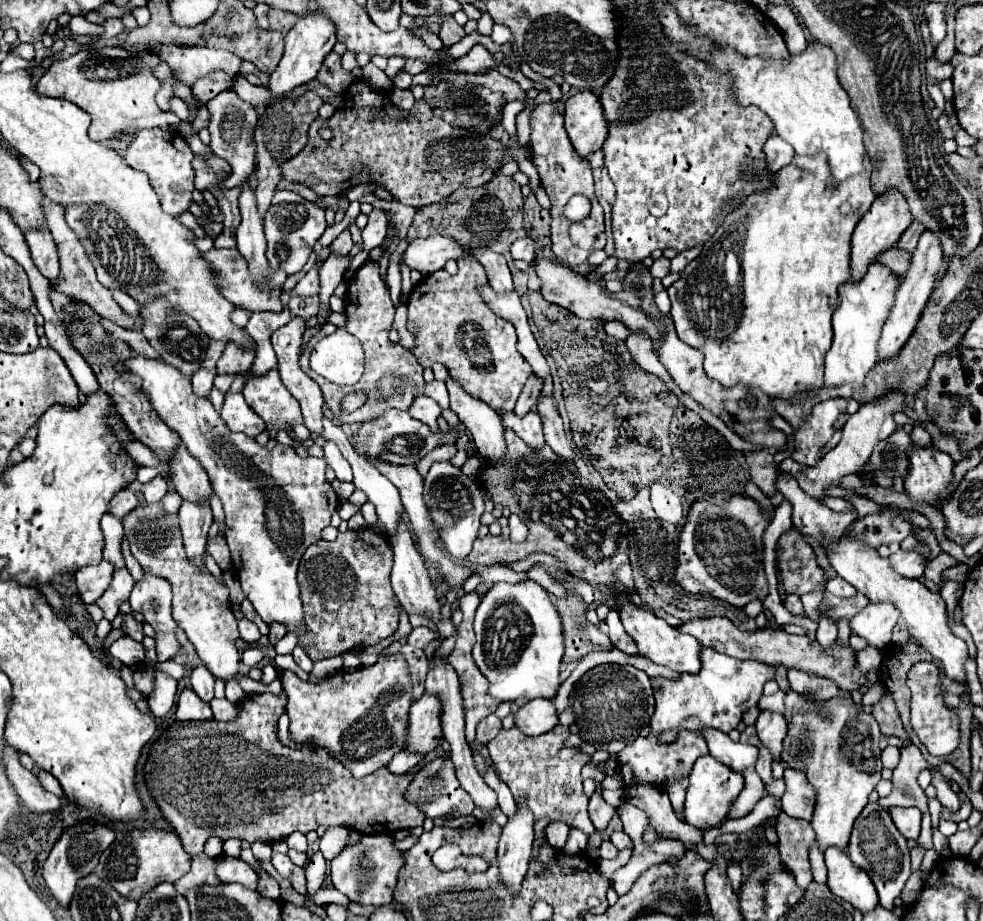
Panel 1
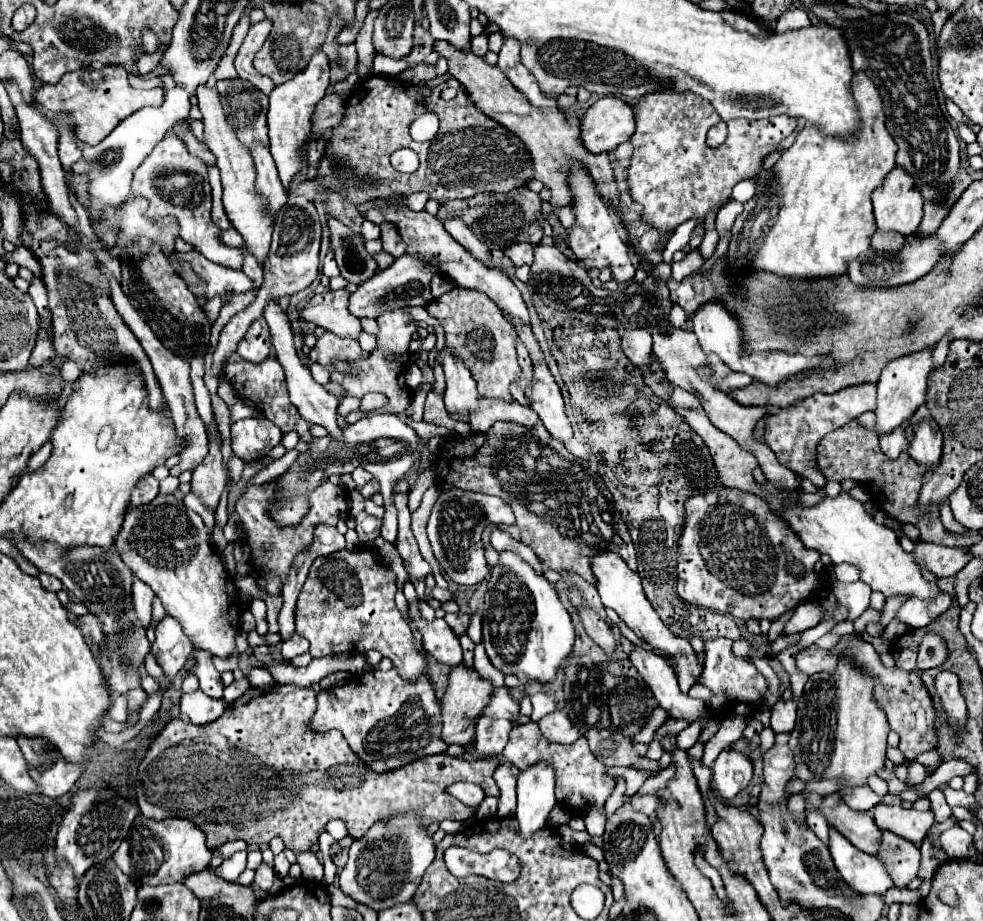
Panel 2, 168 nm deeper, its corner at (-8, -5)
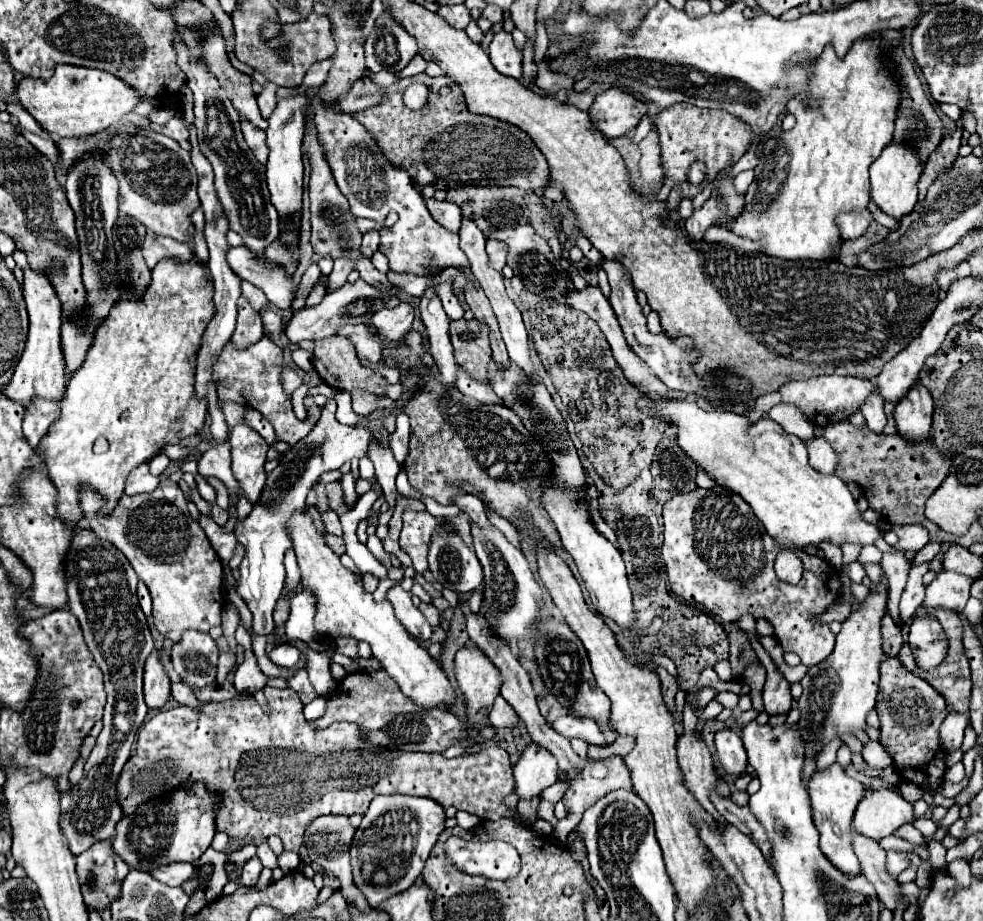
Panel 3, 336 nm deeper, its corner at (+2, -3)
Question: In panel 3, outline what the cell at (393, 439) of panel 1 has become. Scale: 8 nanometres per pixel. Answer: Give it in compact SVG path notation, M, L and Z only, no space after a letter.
M333 401L323 407L321 419L315 423L311 433L301 439L295 447L281 455L279 465L267 475L267 483L261 491L259 501L241 525L235 527L239 543L245 547L245 557L239 565L239 583L235 587L237 595L247 603L253 613L253 631L261 635L273 633L273 609L281 597L285 583L283 555L293 541L289 537L287 523L297 511L305 511L305 499L311 487L317 483L319 475L325 471L335 471L351 459L367 457L371 441L379 441L379 435L369 425L341 425L333 415Z

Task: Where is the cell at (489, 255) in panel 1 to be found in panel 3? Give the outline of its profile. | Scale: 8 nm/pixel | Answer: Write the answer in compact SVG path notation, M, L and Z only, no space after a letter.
M427 199L425 205L427 205L429 213L433 215L433 219L435 219L441 227L445 227L445 229L449 229L449 231L453 231L453 233L459 231L459 227L461 227L461 211L459 211L459 207L457 207L455 203Z

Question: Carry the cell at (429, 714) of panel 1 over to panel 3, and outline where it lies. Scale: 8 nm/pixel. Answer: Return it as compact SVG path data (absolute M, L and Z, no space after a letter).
M475 645L463 647L455 655L455 679L465 695L465 721L483 721L499 695L501 675Z

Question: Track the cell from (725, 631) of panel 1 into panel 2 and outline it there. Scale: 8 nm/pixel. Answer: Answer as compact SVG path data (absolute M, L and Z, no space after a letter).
M855 635L841 637L839 645L833 647L831 653L833 655L847 653L857 661L859 667L863 667L865 671L873 673L873 677L875 677L875 697L877 697L879 705L883 707L883 711L885 711L885 715L889 719L889 727L901 737L899 749L901 749L901 753L903 753L903 757L907 761L915 761L917 755L937 747L939 721L937 721L937 713L935 713L931 695L929 695L927 687L921 681L921 671L917 671L917 669L915 671L905 671L905 669L899 669L899 667L887 669L881 663L881 659L879 659L877 651L873 649L873 645L859 641Z

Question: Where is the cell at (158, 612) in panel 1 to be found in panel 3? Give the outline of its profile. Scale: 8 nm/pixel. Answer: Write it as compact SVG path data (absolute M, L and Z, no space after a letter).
M153 651L145 661L145 703L151 709L159 709L169 699L169 677L161 665L161 651Z

